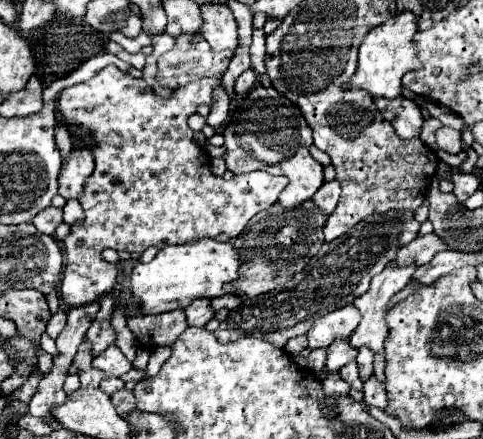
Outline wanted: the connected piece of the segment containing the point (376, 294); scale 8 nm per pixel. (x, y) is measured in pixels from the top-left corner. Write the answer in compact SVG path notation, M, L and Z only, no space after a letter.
M386 268L382 274L372 278L368 292L364 292L362 296L358 296L354 300L354 306L362 314L362 322L358 324L358 328L350 336L350 346L352 348L368 346L374 354L384 354L384 342L390 334L390 328L386 324L386 314L390 310L390 300L392 300L394 294L398 294L406 286L406 282L412 278L412 274L414 274L414 268L398 268L398 272L394 272L394 268Z

